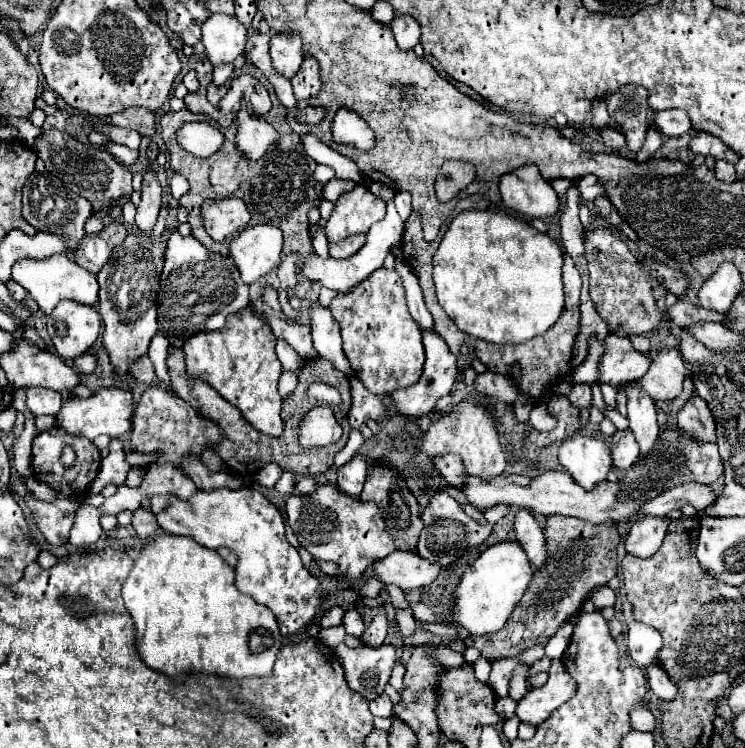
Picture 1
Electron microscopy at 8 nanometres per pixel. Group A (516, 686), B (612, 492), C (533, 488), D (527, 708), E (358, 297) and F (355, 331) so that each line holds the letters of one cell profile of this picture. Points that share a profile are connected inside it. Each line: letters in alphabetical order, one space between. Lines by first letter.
A
B C
D
E F

